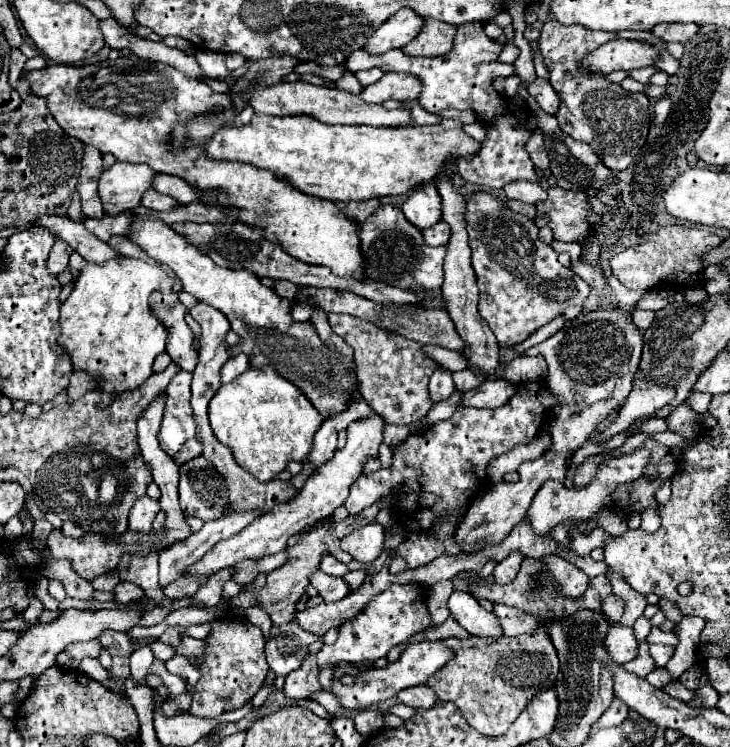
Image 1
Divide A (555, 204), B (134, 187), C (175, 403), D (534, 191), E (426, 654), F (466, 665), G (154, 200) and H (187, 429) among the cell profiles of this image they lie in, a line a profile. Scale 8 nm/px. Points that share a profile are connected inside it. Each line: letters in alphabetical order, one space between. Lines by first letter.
A
B
C H
D
E
F
G

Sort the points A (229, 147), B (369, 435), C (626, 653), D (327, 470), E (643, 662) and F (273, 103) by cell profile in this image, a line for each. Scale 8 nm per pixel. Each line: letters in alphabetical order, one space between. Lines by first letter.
A
B D
C
E
F

